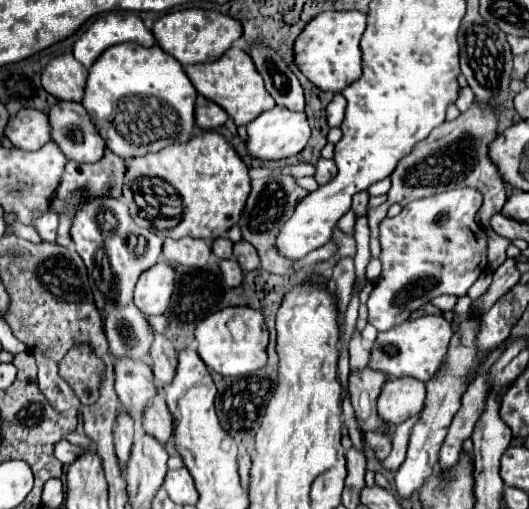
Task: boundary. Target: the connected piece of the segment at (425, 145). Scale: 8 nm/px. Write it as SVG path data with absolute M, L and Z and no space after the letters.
M473 104L457 120L443 122L441 126L437 126L425 140L421 140L411 150L409 156L401 158L397 168L389 176L391 178L391 190L387 194L389 200L379 207L368 209L367 212L369 228L371 228L371 256L377 258L381 254L379 222L387 216L391 204L399 202L401 206L407 206L409 202L423 198L423 196L433 196L433 194L439 194L443 190L451 190L451 188L459 188L459 186L471 186L471 188L477 188L485 198L483 206L477 213L476 221L489 234L489 266L491 266L491 270L501 266L507 258L505 250L511 242L507 238L497 236L489 226L489 218L495 212L499 212L503 208L503 204L507 202L503 180L497 172L497 166L489 158L489 144L495 138L497 138L497 116L491 110L479 108Z

